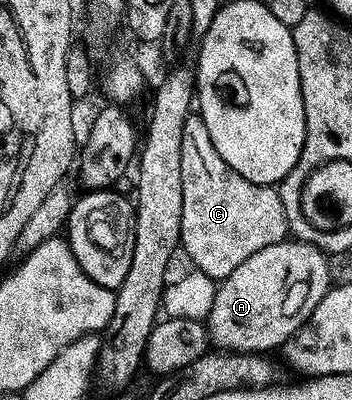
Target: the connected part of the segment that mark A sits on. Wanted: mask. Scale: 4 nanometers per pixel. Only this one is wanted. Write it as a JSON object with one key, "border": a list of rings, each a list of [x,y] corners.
{"border":[[[286,240],[284,242],[276,242],[275,244],[267,244],[267,248],[259,248],[259,252],[251,252],[251,256],[247,256],[247,260],[243,260],[243,264],[239,264],[239,268],[235,268],[235,272],[231,272],[231,276],[220,279],[217,291],[215,292],[215,300],[211,304],[211,312],[207,319],[207,338],[210,343],[213,342],[218,351],[228,352],[230,354],[257,354],[260,352],[273,352],[276,348],[284,347],[285,341],[302,326],[307,319],[313,315],[313,310],[319,304],[319,300],[330,290],[331,281],[329,282],[329,262],[320,250],[316,250],[308,242],[299,242],[296,240]]]}

